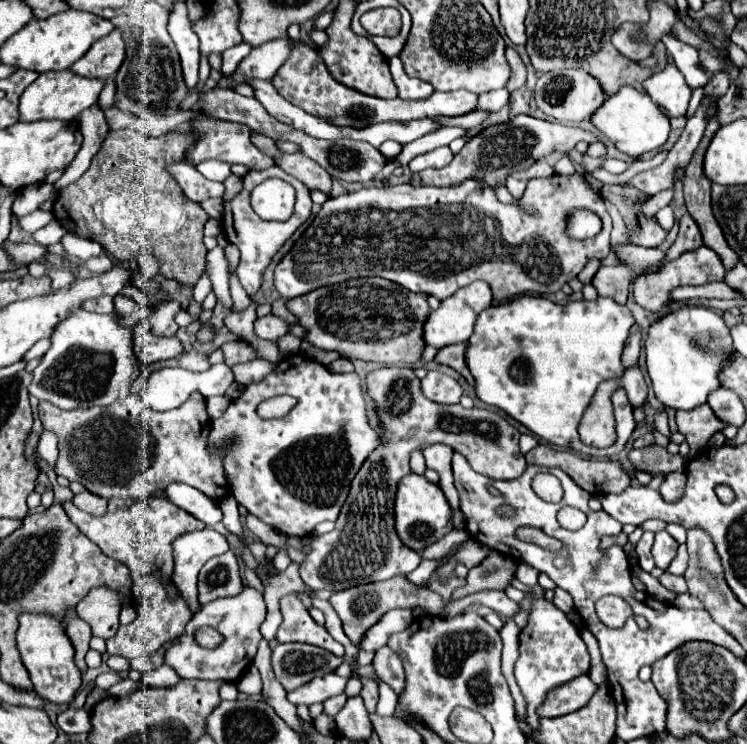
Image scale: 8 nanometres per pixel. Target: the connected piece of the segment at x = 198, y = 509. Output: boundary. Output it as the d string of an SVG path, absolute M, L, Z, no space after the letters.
M169 484L165 492L167 492L167 498L173 504L177 504L183 510L187 510L189 514L193 514L203 524L215 524L223 518L219 504L213 498L209 498L207 494L203 494L201 490L195 490L193 486Z

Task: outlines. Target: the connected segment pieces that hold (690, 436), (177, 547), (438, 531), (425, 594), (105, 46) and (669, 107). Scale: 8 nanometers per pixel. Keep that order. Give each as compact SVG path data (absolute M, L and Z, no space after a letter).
M701 404L693 410L679 410L677 412L677 426L679 426L679 432L689 442L689 460L695 458L699 452L707 450L709 438L715 432L725 428L725 424L715 418L713 410L707 404Z
M211 528L187 532L173 540L173 554L175 554L173 582L181 590L181 596L187 602L191 614L201 610L197 594L197 574L201 566L209 558L225 554L227 550L229 550L227 538Z
M407 474L405 478L401 478L395 498L395 530L399 540L415 552L421 552L425 546L437 542L447 532L451 532L451 506L447 504L441 488L427 482L425 476Z
M393 576L389 580L383 580L383 582L371 582L371 584L361 584L361 586L355 586L355 588L347 588L347 590L341 590L341 592L335 592L331 598L329 598L331 606L335 608L335 612L339 614L341 622L343 622L343 630L347 634L347 638L353 642L353 644L359 644L363 632L367 628L371 628L387 610L393 610L393 608L415 608L415 606L425 606L431 614L439 614L443 610L443 600L437 598L437 594L429 592L425 586L415 586L407 580L407 576Z
M114 28L113 32L101 40L97 40L83 58L79 58L69 72L85 78L105 80L113 76L125 58L125 44L121 32Z
M667 56L667 64L661 72L655 72L643 82L643 88L665 116L679 118L685 114L691 98L691 88L687 86L671 56Z

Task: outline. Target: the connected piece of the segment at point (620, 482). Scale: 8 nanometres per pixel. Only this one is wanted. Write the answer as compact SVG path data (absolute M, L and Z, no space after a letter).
M537 444L531 452L525 454L525 460L533 466L563 470L593 496L603 492L619 494L631 484L631 476L619 466L619 462L581 458L577 454L561 452L545 444Z

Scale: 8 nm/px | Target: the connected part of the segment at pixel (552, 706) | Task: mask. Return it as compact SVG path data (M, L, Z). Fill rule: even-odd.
M579 676L579 680L573 680L571 684L551 692L551 696L547 696L547 700L541 704L541 708L537 712L543 718L575 712L575 710L587 706L587 702L591 700L591 696L595 694L597 688L599 686L589 676Z

